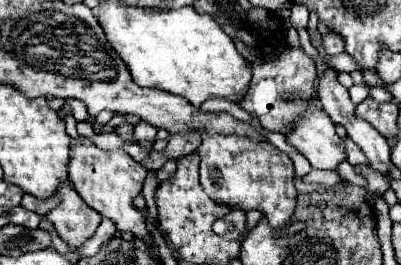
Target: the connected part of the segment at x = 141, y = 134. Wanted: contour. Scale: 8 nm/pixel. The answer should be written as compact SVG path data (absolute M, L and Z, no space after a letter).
M140 122L136 128L134 128L134 140L132 142L140 142L140 140L150 140L156 136L156 128L146 124L146 122Z

